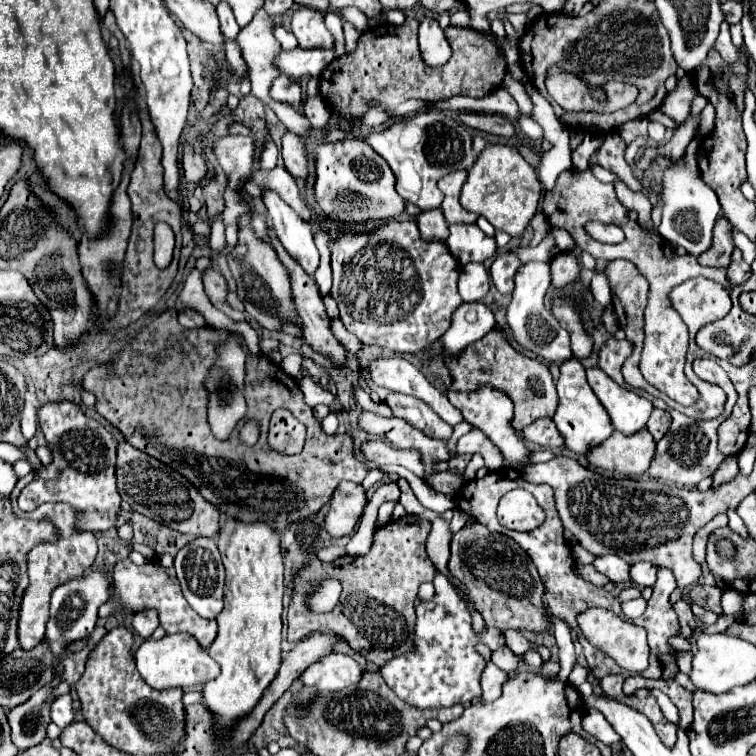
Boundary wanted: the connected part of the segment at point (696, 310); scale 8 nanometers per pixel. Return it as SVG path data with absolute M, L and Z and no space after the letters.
M694 277L684 281L672 291L672 301L676 311L690 329L690 349L688 349L688 377L690 365L696 357L710 357L694 343L696 333L708 323L722 319L730 311L732 303L728 291L706 277Z

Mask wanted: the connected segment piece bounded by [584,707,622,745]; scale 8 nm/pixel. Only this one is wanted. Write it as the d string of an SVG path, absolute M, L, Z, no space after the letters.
M588 707L586 711L586 717L584 717L584 729L594 735L598 741L606 743L606 745L612 745L612 743L620 743L620 735L612 729L612 725L604 719L604 715L594 709L594 707Z

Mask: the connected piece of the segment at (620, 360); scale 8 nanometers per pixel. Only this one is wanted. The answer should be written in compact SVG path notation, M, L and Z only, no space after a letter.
M610 337L598 353L598 367L606 371L608 377L612 377L618 385L624 385L624 378L621 373L621 367L624 363L624 357L632 353L632 345L628 341L618 341Z

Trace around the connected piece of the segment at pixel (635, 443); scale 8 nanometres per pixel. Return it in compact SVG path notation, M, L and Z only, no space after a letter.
M642 429L634 435L614 431L606 441L596 447L590 447L586 459L590 461L590 465L604 471L642 475L650 467L654 449L656 443L648 429Z

